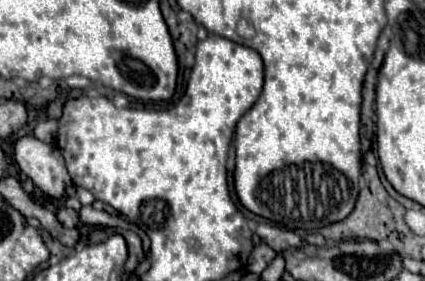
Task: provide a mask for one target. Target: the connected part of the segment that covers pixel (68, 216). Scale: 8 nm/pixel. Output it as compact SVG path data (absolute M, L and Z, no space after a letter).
M62 206L56 216L58 216L58 222L60 222L64 228L74 228L76 222L78 222L78 212L74 212L72 208L66 208L66 206Z

